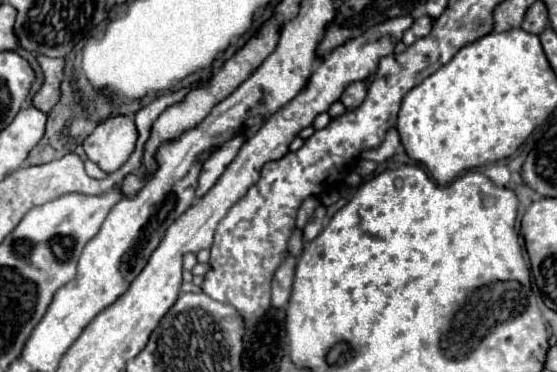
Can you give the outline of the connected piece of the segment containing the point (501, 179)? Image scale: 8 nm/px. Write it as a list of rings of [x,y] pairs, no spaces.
[[[492,164],[484,170],[484,174],[488,174],[488,178],[492,178],[492,182],[496,182],[496,186],[506,186],[510,180],[510,172],[504,164]]]

